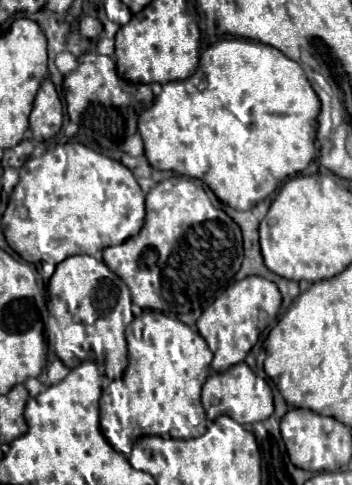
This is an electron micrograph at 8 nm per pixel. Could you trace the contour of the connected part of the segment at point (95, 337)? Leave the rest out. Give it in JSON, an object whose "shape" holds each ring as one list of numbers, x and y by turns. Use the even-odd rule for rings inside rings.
{"shape":[[72,255,56,265,47,288,48,314,43,315,45,337,60,361,70,369,82,361,94,361,102,375,111,381,120,379,128,365,124,329,134,319,126,283,102,260,90,255]]}

